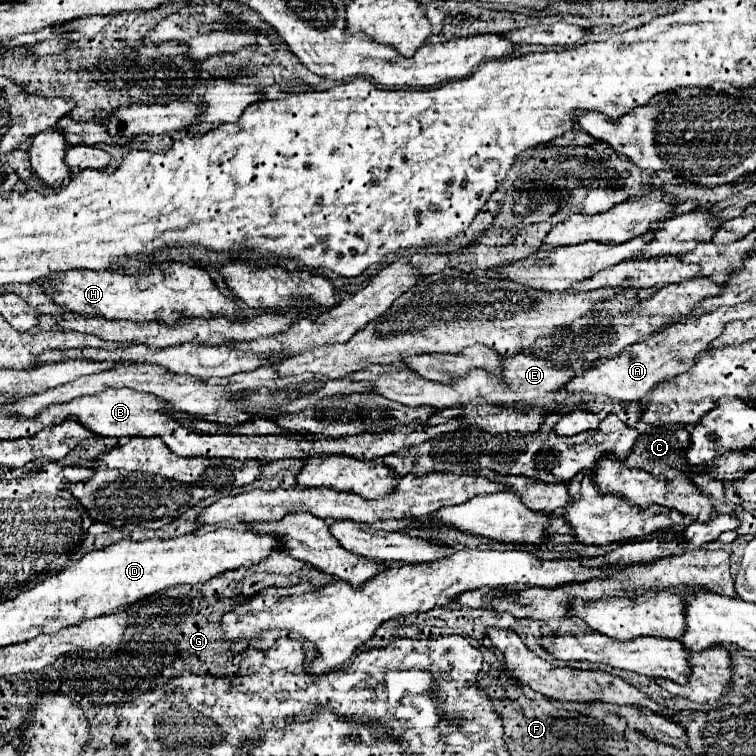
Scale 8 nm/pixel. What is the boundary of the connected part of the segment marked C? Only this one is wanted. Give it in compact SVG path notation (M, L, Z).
M686 425L648 427L642 435L638 435L638 441L636 441L630 457L626 457L622 461L622 465L644 469L654 477L666 477L666 481L672 481L676 477L688 475L688 471L690 471L690 463L686 461L688 447L690 447L690 431Z

